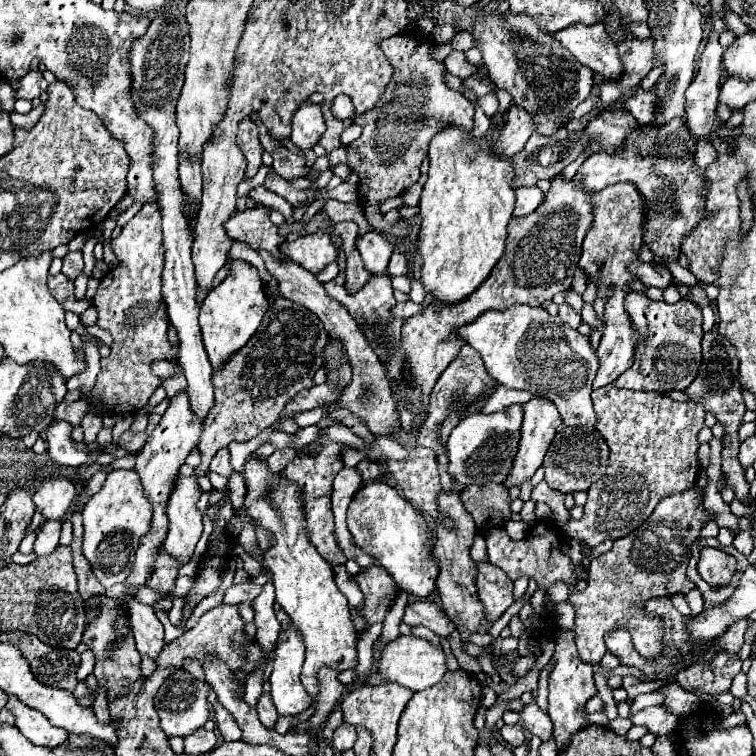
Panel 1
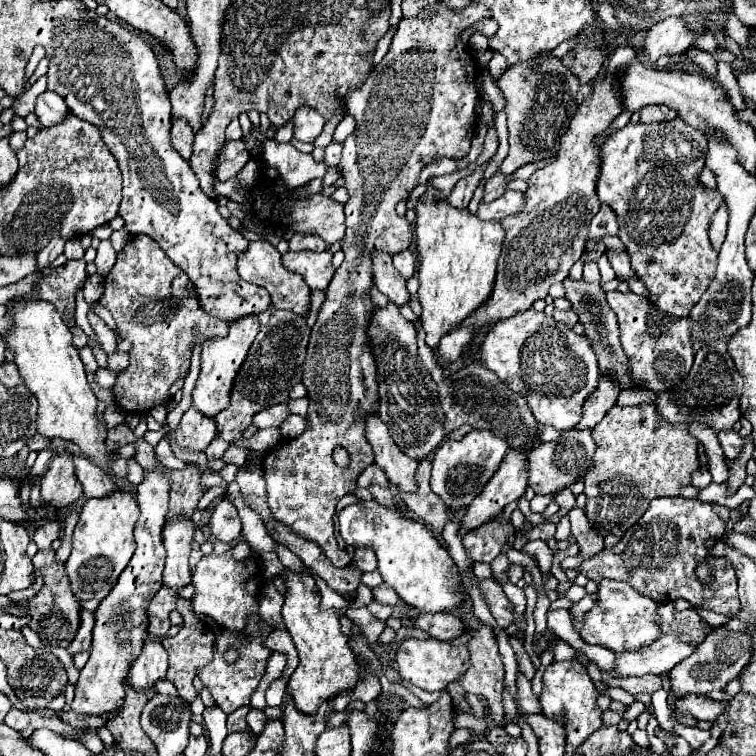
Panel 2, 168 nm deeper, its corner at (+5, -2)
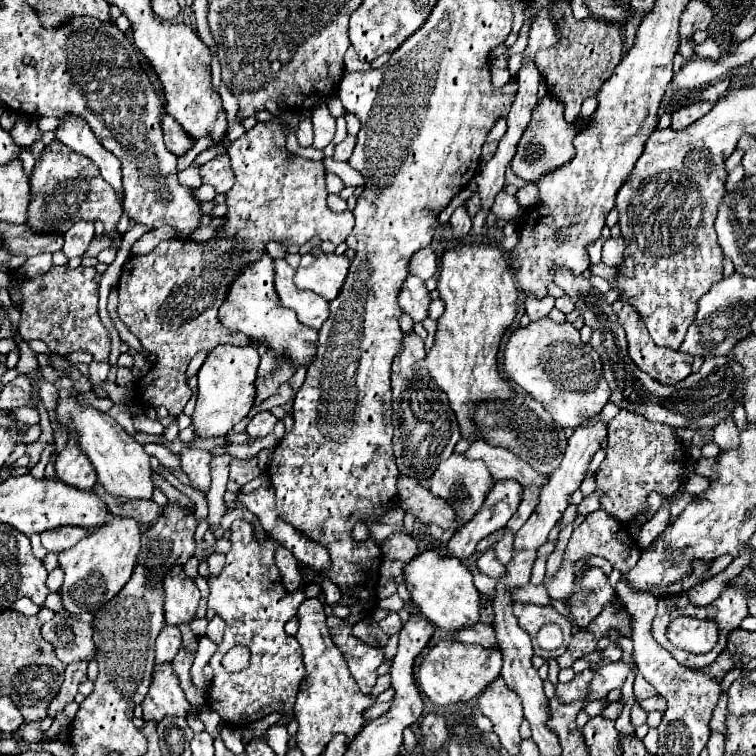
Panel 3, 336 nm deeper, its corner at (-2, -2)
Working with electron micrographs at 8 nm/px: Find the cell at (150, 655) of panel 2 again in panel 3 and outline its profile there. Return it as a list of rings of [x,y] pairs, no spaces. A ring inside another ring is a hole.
[[[164,665],[164,669],[154,671],[152,689],[142,703],[144,721],[160,723],[164,717],[186,717],[188,713],[200,715],[202,707],[190,705],[184,697],[176,675],[172,673],[172,665]]]

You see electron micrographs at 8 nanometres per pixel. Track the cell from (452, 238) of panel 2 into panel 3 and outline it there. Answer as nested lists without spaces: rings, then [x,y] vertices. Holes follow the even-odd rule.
[[[464,241],[452,245],[454,247],[442,255],[438,293],[446,303],[446,311],[438,319],[436,341],[426,355],[426,369],[446,393],[456,413],[462,439],[478,441],[480,435],[474,423],[476,405],[514,397],[514,389],[498,373],[498,349],[506,329],[516,319],[518,285],[506,265],[502,249]]]

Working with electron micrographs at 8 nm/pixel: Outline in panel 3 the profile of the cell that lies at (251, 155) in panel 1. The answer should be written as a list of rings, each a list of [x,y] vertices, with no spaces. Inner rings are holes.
[[[218,155],[200,167],[202,183],[208,183],[216,189],[216,193],[228,193],[234,185],[234,173],[230,169],[230,161],[226,155]]]

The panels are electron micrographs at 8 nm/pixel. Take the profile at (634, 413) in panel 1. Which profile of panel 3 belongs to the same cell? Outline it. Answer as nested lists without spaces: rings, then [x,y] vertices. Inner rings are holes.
[[[622,409],[608,423],[606,459],[596,471],[596,489],[606,493],[602,497],[602,509],[620,523],[628,523],[640,509],[644,509],[650,491],[658,491],[666,497],[678,491],[686,475],[686,459],[688,455],[678,443],[674,427],[652,423]]]

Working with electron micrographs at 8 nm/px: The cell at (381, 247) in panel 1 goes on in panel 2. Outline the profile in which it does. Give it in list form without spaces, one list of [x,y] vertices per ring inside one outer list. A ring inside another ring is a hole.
[[[383,251],[371,253],[371,265],[373,265],[373,281],[377,289],[389,297],[395,305],[409,303],[409,291],[405,287],[405,279],[393,269],[391,255]]]

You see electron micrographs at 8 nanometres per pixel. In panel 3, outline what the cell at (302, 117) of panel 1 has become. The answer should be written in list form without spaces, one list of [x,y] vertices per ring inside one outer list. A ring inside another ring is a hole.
[[[326,103],[316,105],[316,109],[312,113],[312,125],[314,125],[314,143],[312,143],[312,147],[314,149],[324,149],[336,133],[336,119],[330,115]]]

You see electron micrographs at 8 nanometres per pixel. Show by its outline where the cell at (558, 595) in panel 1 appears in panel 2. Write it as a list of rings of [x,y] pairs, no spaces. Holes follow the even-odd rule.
[[[529,541],[525,547],[523,547],[527,553],[531,553],[535,559],[537,559],[537,563],[539,563],[539,567],[541,567],[541,571],[543,571],[543,575],[551,575],[551,561],[553,561],[553,553],[551,553],[551,549],[547,547],[547,543],[545,541]]]

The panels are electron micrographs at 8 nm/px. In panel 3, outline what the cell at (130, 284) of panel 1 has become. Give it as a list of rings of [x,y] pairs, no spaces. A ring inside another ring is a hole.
[[[278,117],[270,121],[260,121],[252,129],[248,129],[240,139],[232,141],[228,147],[230,167],[234,171],[234,187],[226,193],[228,213],[224,215],[226,223],[220,225],[212,239],[206,243],[190,243],[190,241],[162,241],[148,255],[132,255],[124,267],[118,285],[118,317],[130,329],[132,335],[140,339],[146,351],[158,355],[158,363],[150,369],[150,373],[138,381],[138,393],[144,405],[160,407],[164,405],[172,417],[178,417],[188,403],[192,391],[186,379],[186,367],[192,357],[202,349],[214,349],[218,345],[248,345],[250,337],[244,333],[236,333],[226,329],[218,321],[218,309],[226,299],[226,293],[240,275],[240,271],[248,265],[254,265],[262,253],[266,251],[266,243],[278,241],[286,247],[304,245],[312,237],[320,237],[322,241],[332,241],[340,245],[346,241],[348,233],[354,225],[354,215],[350,211],[334,213],[326,205],[326,171],[322,161],[302,159],[292,155],[286,149],[286,131]]]

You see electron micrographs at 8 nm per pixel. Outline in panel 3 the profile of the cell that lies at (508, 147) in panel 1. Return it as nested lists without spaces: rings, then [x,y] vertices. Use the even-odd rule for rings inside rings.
[[[458,207],[458,209],[452,213],[452,217],[450,217],[448,223],[450,223],[450,227],[452,227],[452,237],[454,237],[456,241],[468,237],[468,231],[470,231],[472,221],[470,221],[470,217],[468,217],[468,213],[466,213],[466,207]]]

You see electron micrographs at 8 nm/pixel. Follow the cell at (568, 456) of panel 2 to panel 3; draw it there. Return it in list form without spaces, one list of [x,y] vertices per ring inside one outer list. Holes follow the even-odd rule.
[[[486,441],[472,443],[464,455],[468,459],[482,459],[488,465],[488,471],[494,481],[514,479],[524,487],[530,487],[530,485],[540,487],[548,479],[548,477],[536,477],[536,473],[532,473],[532,469],[528,469],[528,465],[520,461],[520,457],[516,457],[514,453],[508,453],[502,447],[494,447]]]

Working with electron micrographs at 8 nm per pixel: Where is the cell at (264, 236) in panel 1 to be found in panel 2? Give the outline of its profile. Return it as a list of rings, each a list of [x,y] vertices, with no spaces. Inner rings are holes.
[[[259,239],[259,241],[249,241],[249,247],[245,251],[237,251],[239,257],[239,275],[245,281],[253,281],[261,287],[265,287],[271,295],[271,301],[277,309],[289,309],[295,311],[299,315],[307,313],[307,305],[309,305],[309,287],[305,285],[303,277],[295,271],[289,271],[287,267],[283,267],[281,263],[281,253],[277,251],[277,247],[273,247],[269,241]]]

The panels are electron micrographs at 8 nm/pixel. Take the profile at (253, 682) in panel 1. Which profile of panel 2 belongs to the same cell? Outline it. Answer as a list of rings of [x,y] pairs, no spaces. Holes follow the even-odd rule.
[[[249,709],[249,713],[247,713],[247,725],[259,735],[261,731],[263,731],[263,725],[265,725],[265,721],[267,721],[267,717],[265,717],[265,713],[261,711],[261,709]]]

